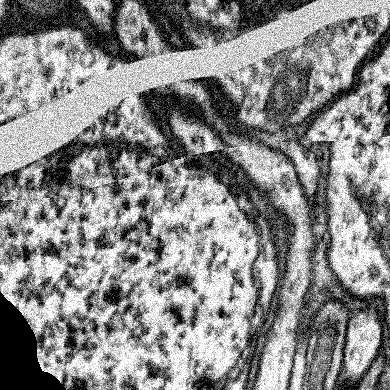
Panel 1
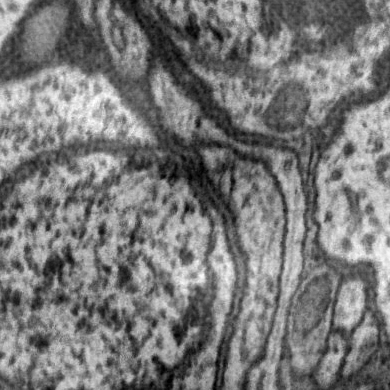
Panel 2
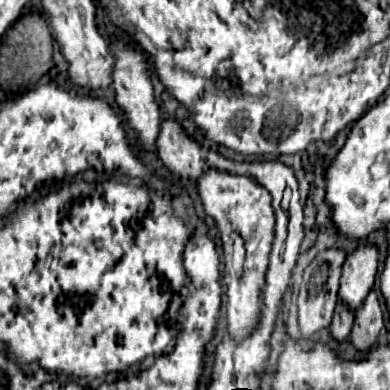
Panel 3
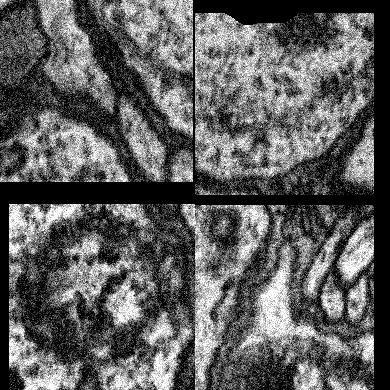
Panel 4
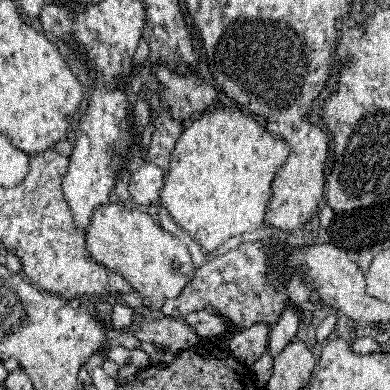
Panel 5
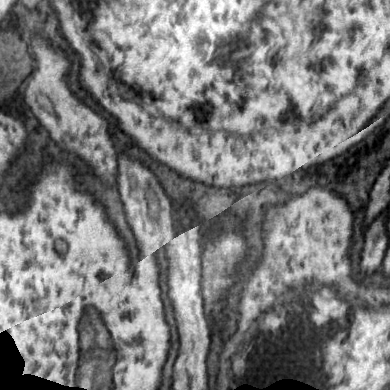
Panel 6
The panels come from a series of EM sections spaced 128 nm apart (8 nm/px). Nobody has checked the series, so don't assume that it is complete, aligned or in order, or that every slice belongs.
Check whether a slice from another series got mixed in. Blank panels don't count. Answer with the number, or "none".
5

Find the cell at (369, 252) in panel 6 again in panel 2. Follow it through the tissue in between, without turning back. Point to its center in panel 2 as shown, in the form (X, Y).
(327, 374)

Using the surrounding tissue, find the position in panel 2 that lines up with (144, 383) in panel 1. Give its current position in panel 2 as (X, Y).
(122, 374)

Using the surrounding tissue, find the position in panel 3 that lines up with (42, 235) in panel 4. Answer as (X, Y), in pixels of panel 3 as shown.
(33, 227)

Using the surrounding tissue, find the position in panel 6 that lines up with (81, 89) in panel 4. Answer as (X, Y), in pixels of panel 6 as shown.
(70, 108)

